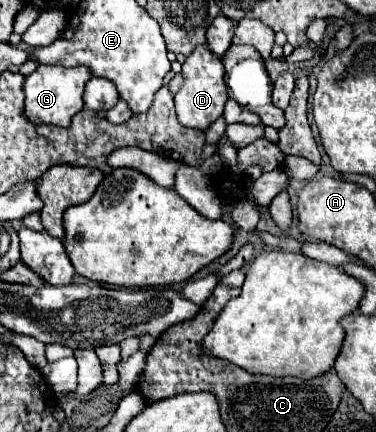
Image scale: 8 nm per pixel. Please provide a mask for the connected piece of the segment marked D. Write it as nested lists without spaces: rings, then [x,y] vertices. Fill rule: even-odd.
[[[202,45],[202,47],[196,47],[190,57],[186,57],[186,63],[182,65],[182,77],[184,81],[178,93],[174,95],[178,121],[184,127],[206,131],[222,115],[224,105],[228,101],[226,83],[224,83],[224,65],[206,45]]]

